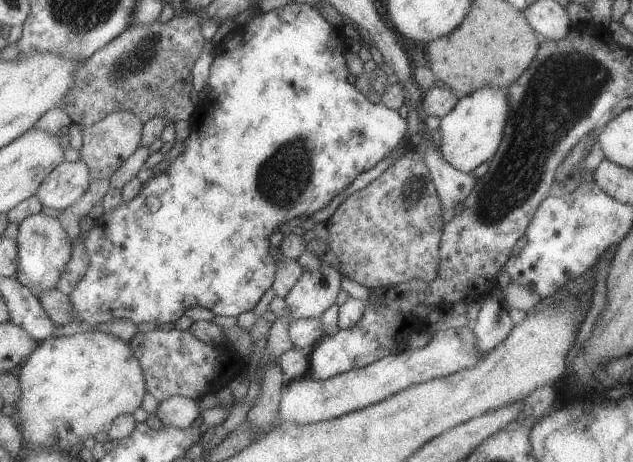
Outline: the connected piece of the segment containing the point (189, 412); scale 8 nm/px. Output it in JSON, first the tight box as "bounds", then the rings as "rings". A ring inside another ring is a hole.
{"bounds":[156,396,200,429],"rings":[[[172,396],[159,403],[156,414],[164,426],[186,429],[196,425],[200,417],[199,401]]]}

